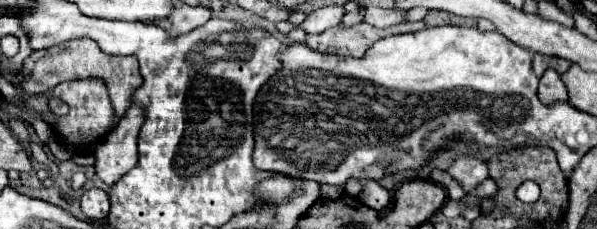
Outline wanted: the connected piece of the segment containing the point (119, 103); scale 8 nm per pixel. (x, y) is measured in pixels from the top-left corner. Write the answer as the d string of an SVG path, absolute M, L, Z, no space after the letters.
M82 37L82 39L72 39L64 45L54 45L52 49L42 49L42 51L32 53L32 57L28 57L28 61L24 61L24 69L20 73L20 85L24 85L24 89L28 93L44 93L44 91L50 91L52 87L56 87L58 83L72 81L72 79L86 79L86 77L100 77L108 83L112 105L114 105L118 117L122 117L124 109L128 105L132 105L132 95L144 81L138 71L136 59L106 55L96 45L96 41Z

